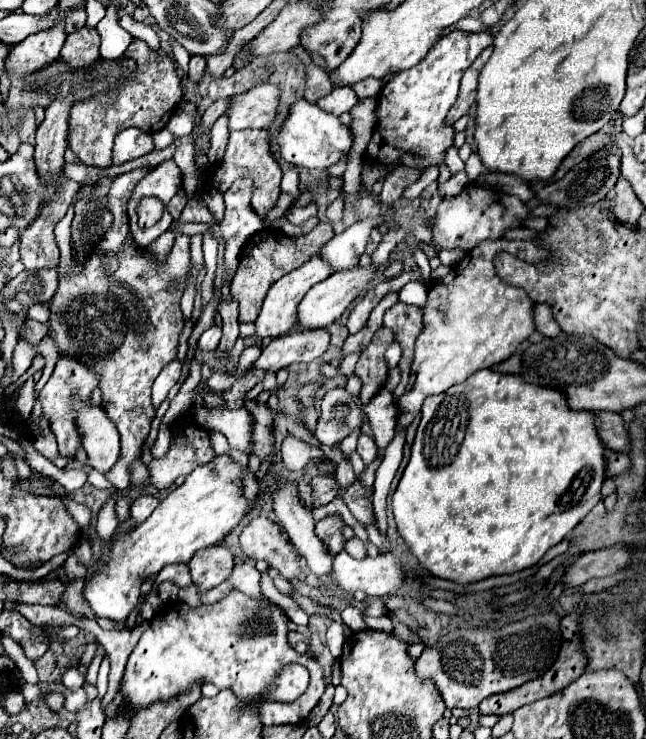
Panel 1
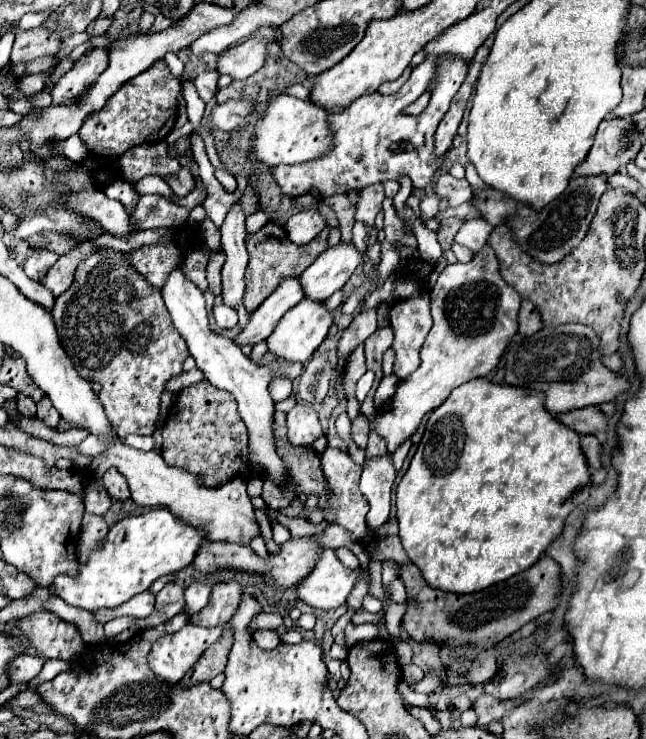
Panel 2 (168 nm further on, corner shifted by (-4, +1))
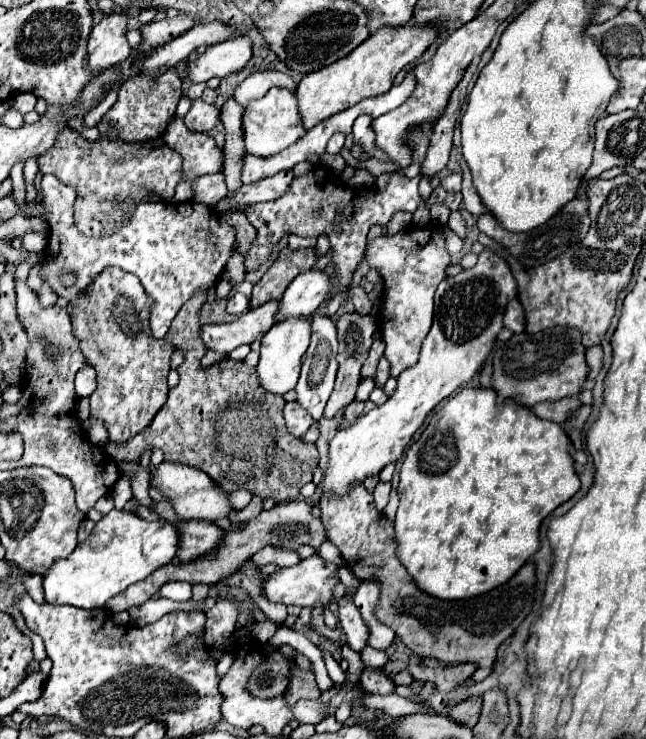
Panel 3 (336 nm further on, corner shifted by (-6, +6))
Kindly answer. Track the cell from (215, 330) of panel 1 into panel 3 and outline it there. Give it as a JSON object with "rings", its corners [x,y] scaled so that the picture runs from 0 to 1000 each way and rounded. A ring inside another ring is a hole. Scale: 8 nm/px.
{"rings":[[[359,398],[356,403],[353,403],[353,414],[350,414],[350,419],[356,422],[356,425],[362,425],[362,428],[368,428],[368,425],[375,425],[375,422],[381,422],[384,419],[384,414],[387,414],[387,406],[384,406],[384,401],[378,401],[378,398]]]}

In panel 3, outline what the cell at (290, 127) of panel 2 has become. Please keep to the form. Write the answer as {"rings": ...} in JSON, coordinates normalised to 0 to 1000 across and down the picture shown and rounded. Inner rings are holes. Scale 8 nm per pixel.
{"rings":[[[437,116],[418,119],[402,135],[390,135],[375,154],[375,176],[378,176],[378,195],[381,206],[412,214],[437,206],[440,200],[452,198],[464,184],[474,181],[467,162],[461,157],[461,135],[455,124]]]}

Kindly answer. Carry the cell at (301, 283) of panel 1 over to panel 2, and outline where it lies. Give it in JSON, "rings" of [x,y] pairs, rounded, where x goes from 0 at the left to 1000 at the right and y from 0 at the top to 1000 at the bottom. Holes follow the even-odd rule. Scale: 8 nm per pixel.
{"rings":[[[443,375],[421,399],[387,426],[384,440],[362,459],[368,467],[396,467],[418,456],[421,445],[427,445],[430,434],[443,426],[446,418],[461,413],[471,402],[471,391],[464,391],[464,375]]]}

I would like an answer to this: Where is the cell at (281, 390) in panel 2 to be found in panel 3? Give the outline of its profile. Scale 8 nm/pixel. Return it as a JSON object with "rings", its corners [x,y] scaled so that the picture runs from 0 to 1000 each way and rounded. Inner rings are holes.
{"rings":[[[449,430],[433,438],[424,438],[406,457],[406,471],[402,471],[402,490],[396,495],[399,503],[399,517],[409,528],[421,533],[443,533],[452,528],[461,517],[464,498],[467,498],[467,482],[477,474],[483,452],[483,438],[480,430]]]}

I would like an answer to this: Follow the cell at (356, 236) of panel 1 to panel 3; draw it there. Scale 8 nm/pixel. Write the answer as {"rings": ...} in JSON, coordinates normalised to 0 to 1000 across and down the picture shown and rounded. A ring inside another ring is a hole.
{"rings":[[[492,365],[467,368],[440,395],[427,422],[427,436],[455,428],[483,428],[486,419],[505,406],[511,390],[514,382],[505,368],[492,368]]]}

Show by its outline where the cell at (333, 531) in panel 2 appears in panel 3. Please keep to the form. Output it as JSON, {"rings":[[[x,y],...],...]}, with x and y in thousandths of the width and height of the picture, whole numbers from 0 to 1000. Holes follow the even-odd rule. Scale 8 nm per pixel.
{"rings":[[[455,677],[455,679],[443,679],[443,682],[427,682],[421,690],[402,693],[387,706],[375,706],[365,720],[350,717],[344,736],[337,739],[337,747],[325,747],[325,752],[310,752],[307,758],[297,758],[294,763],[282,763],[282,766],[257,763],[257,769],[245,769],[238,774],[238,779],[232,779],[232,785],[220,785],[220,790],[204,790],[201,796],[195,796],[195,801],[189,801],[189,806],[176,806],[176,812],[167,812],[164,823],[170,828],[189,828],[204,820],[217,820],[229,809],[235,809],[235,804],[241,804],[251,796],[251,790],[269,788],[269,785],[291,785],[294,790],[310,790],[310,788],[334,790],[344,785],[344,779],[353,779],[356,774],[365,774],[368,769],[375,769],[375,763],[384,760],[409,739],[461,744],[464,739],[474,736],[483,742],[495,742],[495,736],[502,733],[502,723],[505,723],[505,717],[498,712],[498,706],[483,698],[477,679]],[[307,777],[313,777],[313,782],[334,782],[334,785],[303,785]]]}

